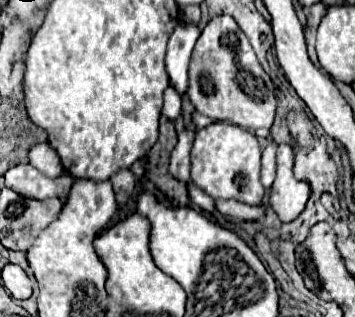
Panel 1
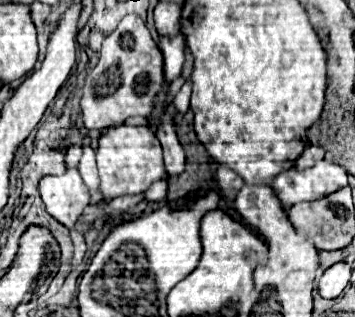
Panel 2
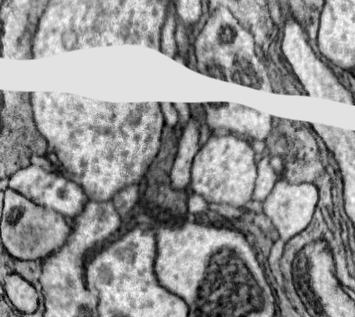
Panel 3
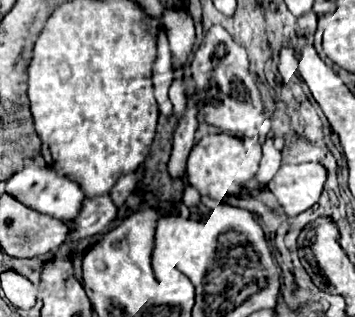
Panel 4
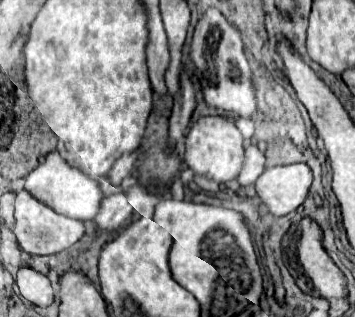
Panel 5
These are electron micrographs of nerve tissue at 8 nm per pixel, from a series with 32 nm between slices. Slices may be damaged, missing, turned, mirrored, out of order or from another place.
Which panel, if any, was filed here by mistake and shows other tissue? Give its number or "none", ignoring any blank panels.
none

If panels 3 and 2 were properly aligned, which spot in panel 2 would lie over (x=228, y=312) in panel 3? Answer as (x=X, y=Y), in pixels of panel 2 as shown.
(x=126, y=306)

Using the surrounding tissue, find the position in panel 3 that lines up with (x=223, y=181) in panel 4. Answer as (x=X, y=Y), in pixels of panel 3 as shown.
(x=229, y=183)

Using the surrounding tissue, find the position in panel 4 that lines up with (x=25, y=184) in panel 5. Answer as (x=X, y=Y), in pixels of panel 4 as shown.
(x=9, y=186)

